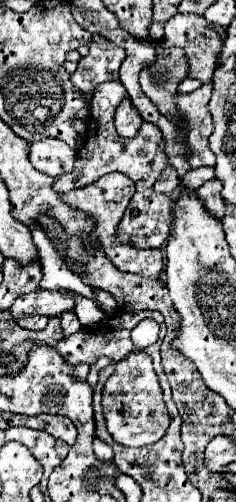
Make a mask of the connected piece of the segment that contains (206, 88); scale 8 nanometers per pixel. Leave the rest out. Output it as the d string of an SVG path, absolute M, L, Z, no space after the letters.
M203 83L193 93L175 95L175 109L177 109L175 117L187 129L187 141L193 151L189 157L189 163L193 169L215 163L215 155L211 153L209 143L207 143L207 137L213 131L211 113L207 109L211 93L213 93L213 83Z

